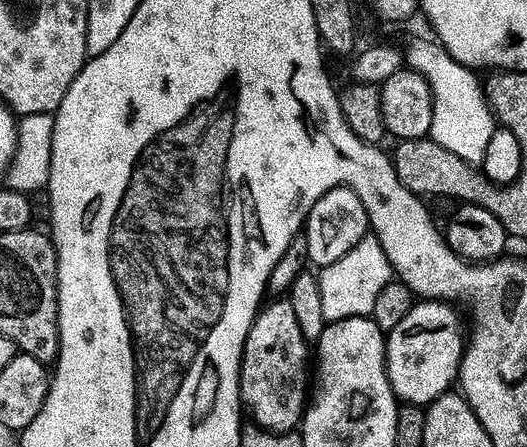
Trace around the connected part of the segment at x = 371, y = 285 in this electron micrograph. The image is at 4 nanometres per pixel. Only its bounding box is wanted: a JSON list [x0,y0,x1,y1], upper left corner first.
[318,236,394,324]

